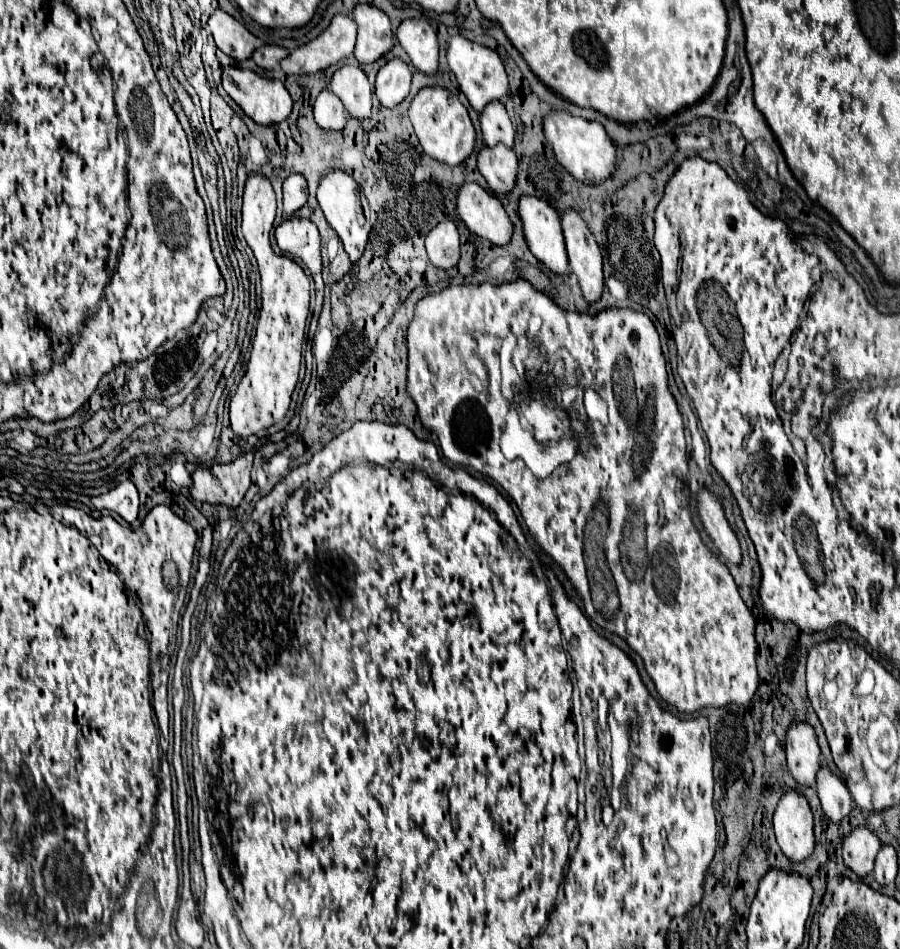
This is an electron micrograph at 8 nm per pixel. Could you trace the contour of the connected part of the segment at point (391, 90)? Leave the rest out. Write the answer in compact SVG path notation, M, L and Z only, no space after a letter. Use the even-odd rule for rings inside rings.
M395 57L379 69L375 93L381 105L385 105L387 109L399 105L409 95L409 87L411 87L411 71L403 59Z

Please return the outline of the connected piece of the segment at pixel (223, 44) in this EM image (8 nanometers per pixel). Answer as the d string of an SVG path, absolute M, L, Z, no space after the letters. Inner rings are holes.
M217 9L209 17L209 29L211 29L211 35L213 35L217 47L225 55L235 57L237 61L249 59L251 53L257 47L261 47L261 41L223 9Z

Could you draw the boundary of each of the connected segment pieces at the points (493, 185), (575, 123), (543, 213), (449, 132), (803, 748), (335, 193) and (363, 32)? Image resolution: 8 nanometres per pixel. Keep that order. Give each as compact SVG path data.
M503 143L483 147L477 157L477 167L495 195L505 195L513 189L517 177L517 157L511 147L505 147Z
M549 111L543 117L543 133L547 137L547 143L553 147L553 153L557 161L577 179L585 183L599 183L607 179L615 169L615 155L617 147L605 133L601 123L587 121L581 117L575 117L567 111Z
M531 195L519 199L517 213L529 251L553 273L557 273L559 277L567 277L569 265L559 213L547 201Z
M423 87L411 101L409 119L413 123L415 135L423 151L433 159L449 165L459 165L471 155L475 145L475 129L467 109L463 107L463 103L457 99L455 93L443 87Z
M795 723L787 731L787 765L793 779L803 787L815 787L817 771L821 771L821 749L815 731L807 723Z
M329 169L319 179L317 201L319 201L319 207L323 209L329 225L341 237L349 259L355 263L363 255L363 249L365 249L365 243L367 243L369 231L371 231L371 225L369 225L369 207L365 203L365 197L359 191L359 185L355 183L355 179L349 173L341 171L341 169Z
M355 5L351 17L357 23L355 59L359 63L373 63L393 47L393 31L389 17L373 5Z

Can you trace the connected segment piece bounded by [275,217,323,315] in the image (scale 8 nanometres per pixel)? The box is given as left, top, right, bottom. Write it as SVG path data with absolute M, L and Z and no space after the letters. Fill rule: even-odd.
M293 217L275 229L275 241L283 253L301 259L315 279L315 307L313 315L319 315L323 303L323 277L321 277L321 245L319 229L313 221Z

